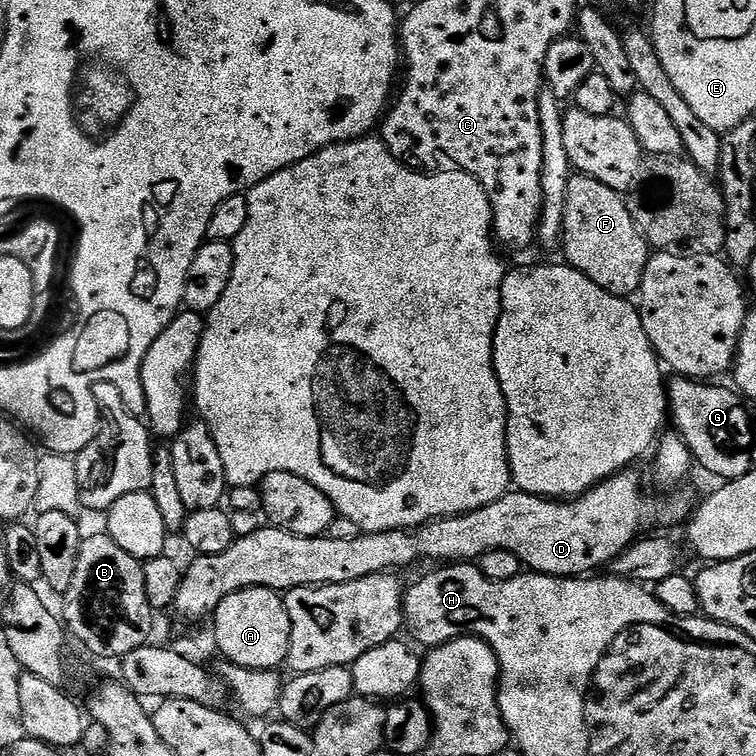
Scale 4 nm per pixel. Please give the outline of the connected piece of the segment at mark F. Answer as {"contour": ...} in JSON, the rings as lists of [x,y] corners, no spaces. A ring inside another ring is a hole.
{"contour":[[[574,174],[566,186],[566,214],[562,237],[563,259],[578,269],[590,282],[615,296],[632,298],[639,293],[648,265],[650,247],[634,226],[628,201],[621,193],[602,186],[589,176]]]}

